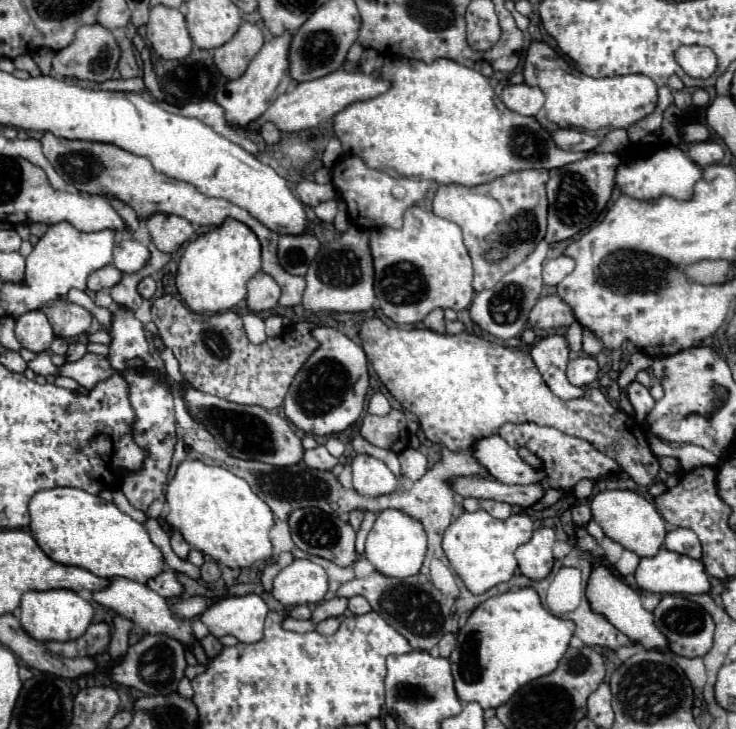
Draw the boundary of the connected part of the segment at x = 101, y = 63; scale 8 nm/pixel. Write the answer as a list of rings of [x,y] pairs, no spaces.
[[[82,25],[78,31],[76,31],[76,39],[64,47],[62,51],[58,51],[52,59],[52,69],[60,75],[60,77],[66,77],[66,75],[74,75],[78,79],[88,79],[88,81],[108,81],[112,79],[114,71],[116,71],[116,65],[118,65],[118,57],[120,57],[120,47],[112,35],[112,31],[104,29],[102,25]]]

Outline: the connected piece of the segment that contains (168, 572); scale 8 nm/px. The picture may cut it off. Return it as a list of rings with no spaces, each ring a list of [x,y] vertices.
[[[164,569],[158,577],[154,577],[152,581],[148,581],[148,587],[150,587],[152,591],[160,593],[160,595],[166,597],[166,599],[184,595],[184,587],[180,585],[174,569]]]

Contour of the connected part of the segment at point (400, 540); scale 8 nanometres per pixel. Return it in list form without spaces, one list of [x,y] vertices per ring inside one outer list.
[[[386,509],[376,517],[376,523],[366,539],[364,557],[376,567],[378,573],[386,577],[400,577],[400,579],[416,575],[422,567],[424,555],[426,555],[426,533],[420,521],[396,509]]]

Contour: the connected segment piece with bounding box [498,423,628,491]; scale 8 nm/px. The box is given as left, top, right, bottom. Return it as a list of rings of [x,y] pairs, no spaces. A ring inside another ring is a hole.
[[[506,423],[500,433],[498,433],[508,445],[512,445],[514,449],[526,447],[532,453],[544,453],[544,467],[548,469],[548,481],[542,481],[544,489],[550,487],[560,487],[570,491],[580,479],[592,479],[598,481],[602,477],[606,477],[610,471],[618,471],[620,479],[626,479],[628,475],[616,465],[616,461],[612,461],[610,457],[606,457],[604,453],[600,453],[596,447],[592,447],[588,441],[566,435],[554,427],[540,427],[536,423],[522,423],[522,425],[514,425],[514,423]]]

